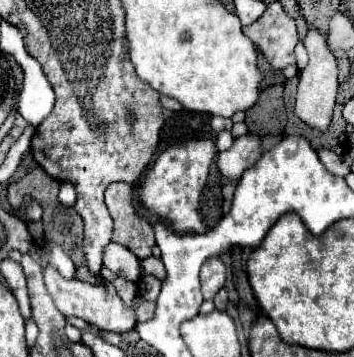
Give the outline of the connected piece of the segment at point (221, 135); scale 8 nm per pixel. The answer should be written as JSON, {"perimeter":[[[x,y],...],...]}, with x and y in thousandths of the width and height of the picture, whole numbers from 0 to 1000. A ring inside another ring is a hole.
{"perimeter":[[[613,367],[613,373],[602,378],[602,389],[607,389],[607,406],[613,406],[613,423],[647,417],[653,401],[658,401],[658,384],[653,384],[647,367]]]}

